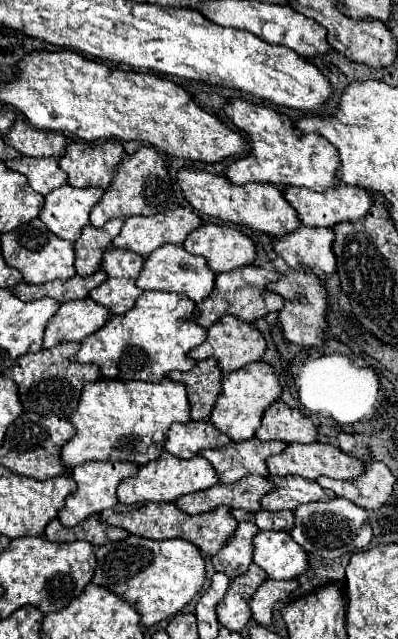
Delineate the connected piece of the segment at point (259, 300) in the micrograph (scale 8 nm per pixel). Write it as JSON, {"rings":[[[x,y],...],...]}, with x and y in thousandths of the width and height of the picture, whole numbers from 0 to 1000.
{"rings":[[[608,416],[598,423],[543,429],[533,460],[518,469],[492,476],[482,498],[497,498],[497,507],[508,513],[523,513],[563,491],[583,491],[613,504],[638,504],[648,498],[663,498],[668,488],[704,488],[709,463],[698,463],[668,451],[668,444],[678,441],[678,429],[693,429],[693,426],[673,426],[673,423],[658,423],[643,416]]]}

